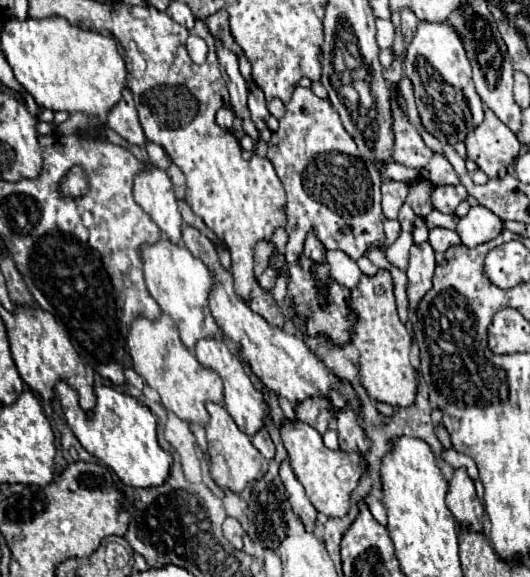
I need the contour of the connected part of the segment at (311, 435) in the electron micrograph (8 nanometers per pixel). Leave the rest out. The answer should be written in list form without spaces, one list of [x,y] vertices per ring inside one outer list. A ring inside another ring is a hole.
[[[285,419],[281,423],[281,439],[291,459],[291,469],[297,477],[297,481],[305,487],[309,501],[313,507],[327,517],[343,517],[349,511],[349,497],[351,491],[357,487],[359,477],[363,473],[361,469],[361,455],[359,453],[347,453],[347,451],[331,451],[323,445],[323,439],[319,431],[307,423],[301,421],[289,421]]]

